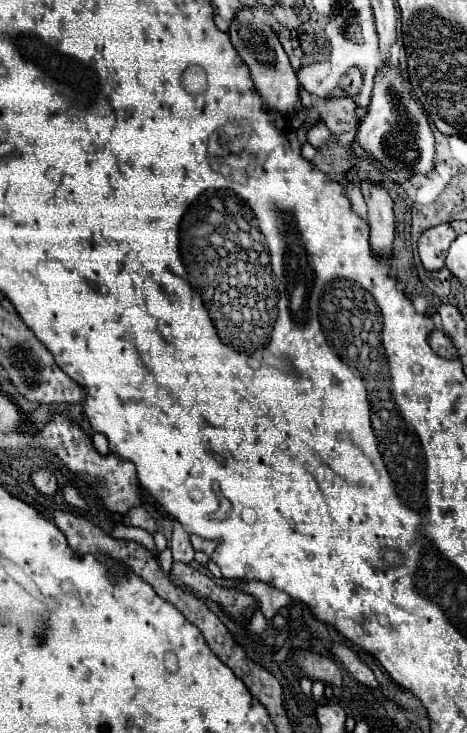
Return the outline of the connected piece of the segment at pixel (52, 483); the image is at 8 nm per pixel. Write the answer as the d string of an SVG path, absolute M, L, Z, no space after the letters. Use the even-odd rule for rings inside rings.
M37 467L37 471L31 473L31 481L45 495L53 495L57 491L55 475L49 469L45 469L45 467Z

